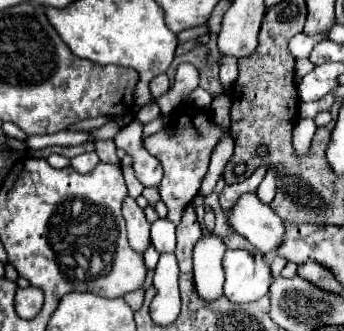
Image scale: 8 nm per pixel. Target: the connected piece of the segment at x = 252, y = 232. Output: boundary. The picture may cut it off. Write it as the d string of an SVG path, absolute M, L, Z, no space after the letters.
M255 194L241 196L231 210L229 222L237 234L245 236L267 258L275 256L277 248L283 244L283 220L269 206L261 204Z

